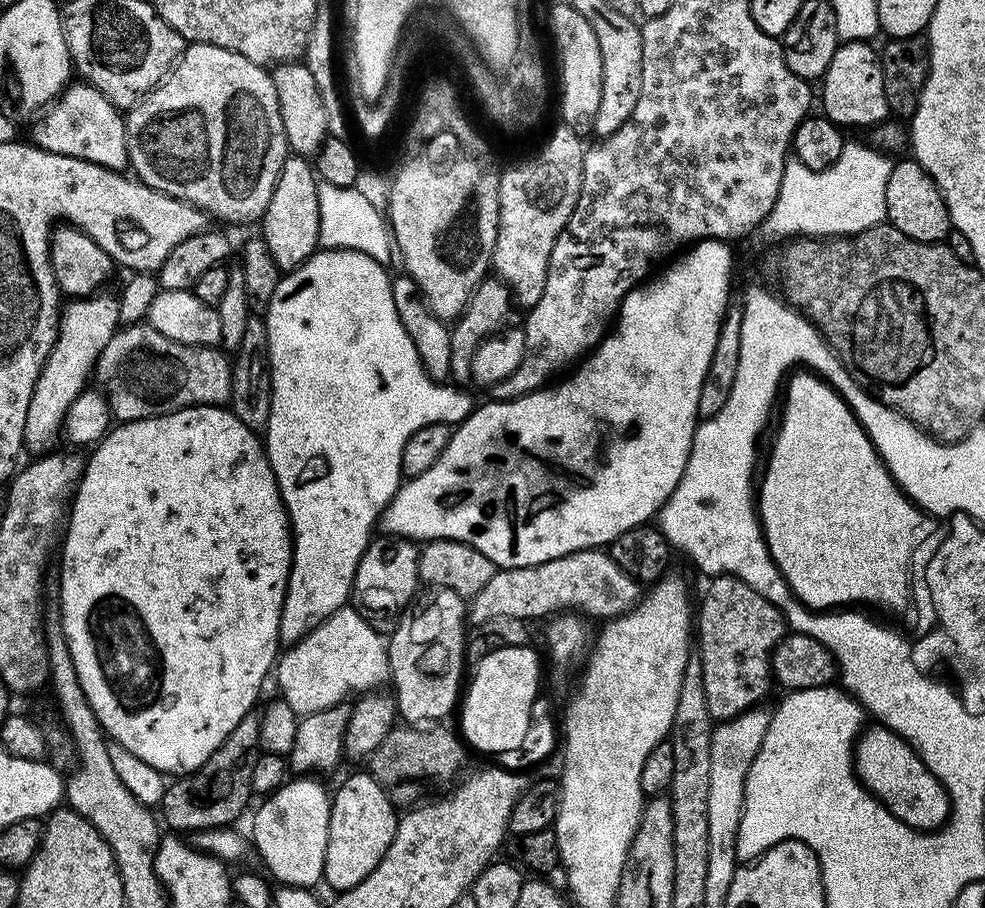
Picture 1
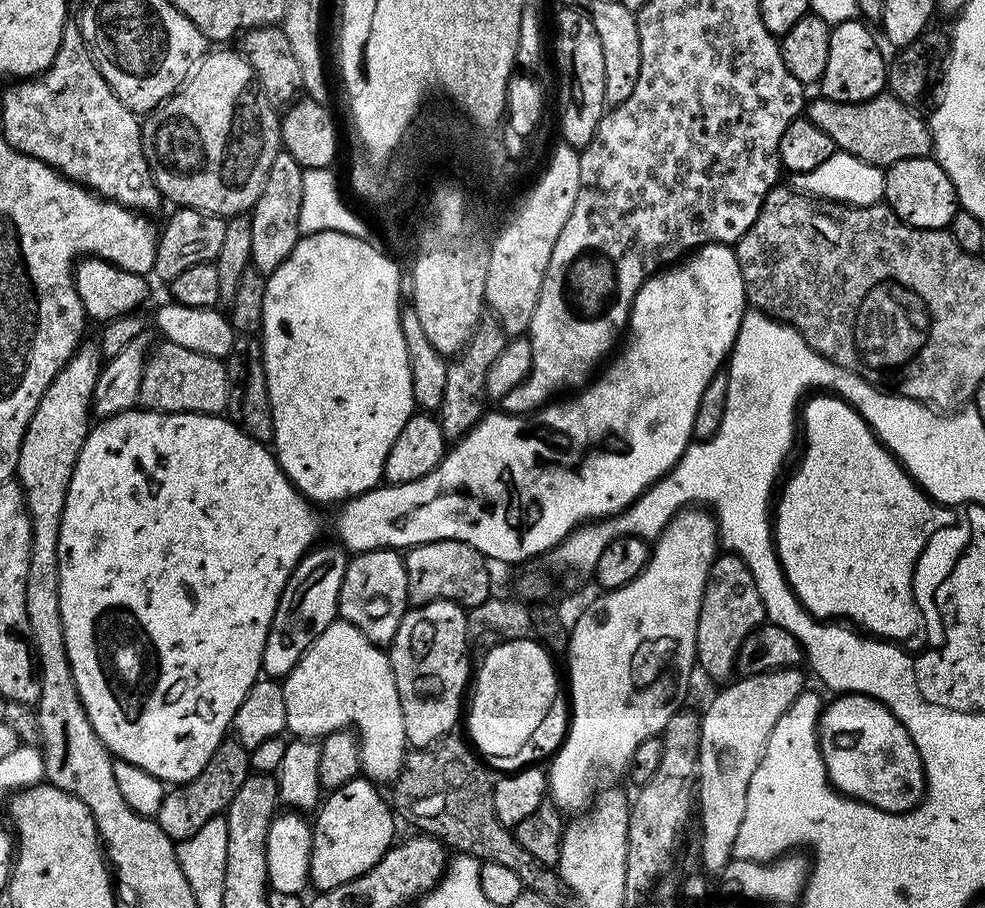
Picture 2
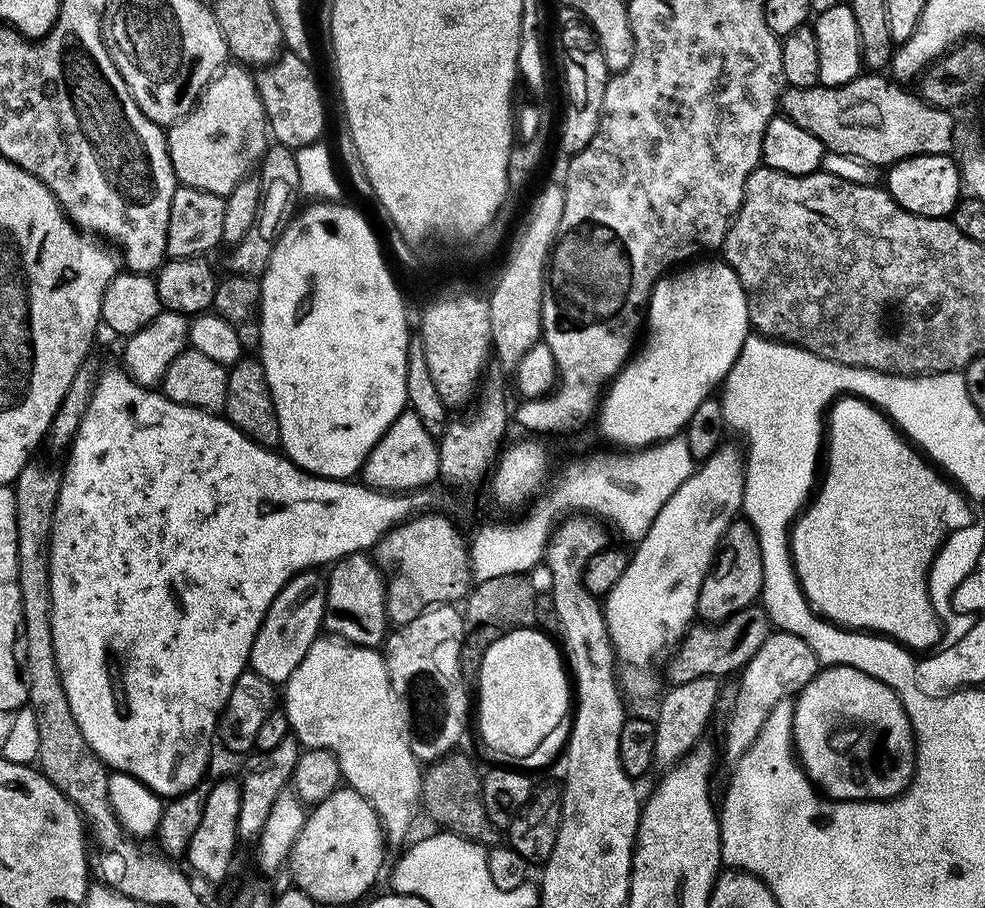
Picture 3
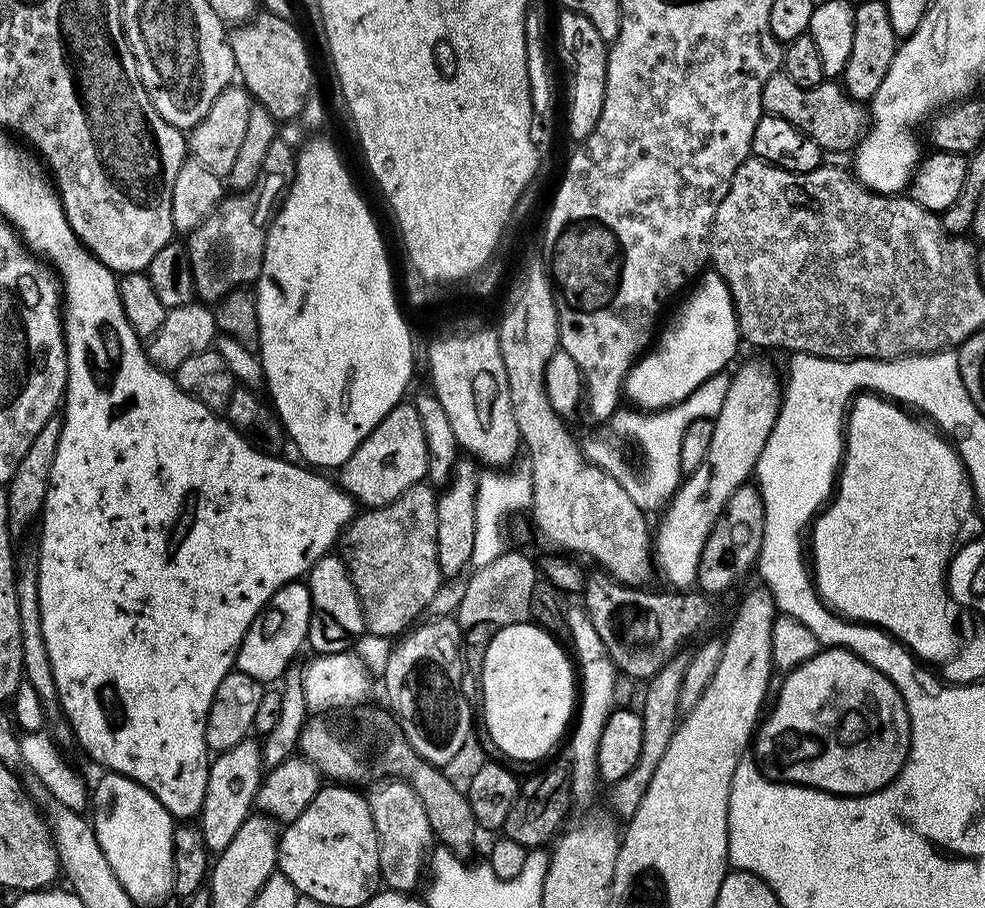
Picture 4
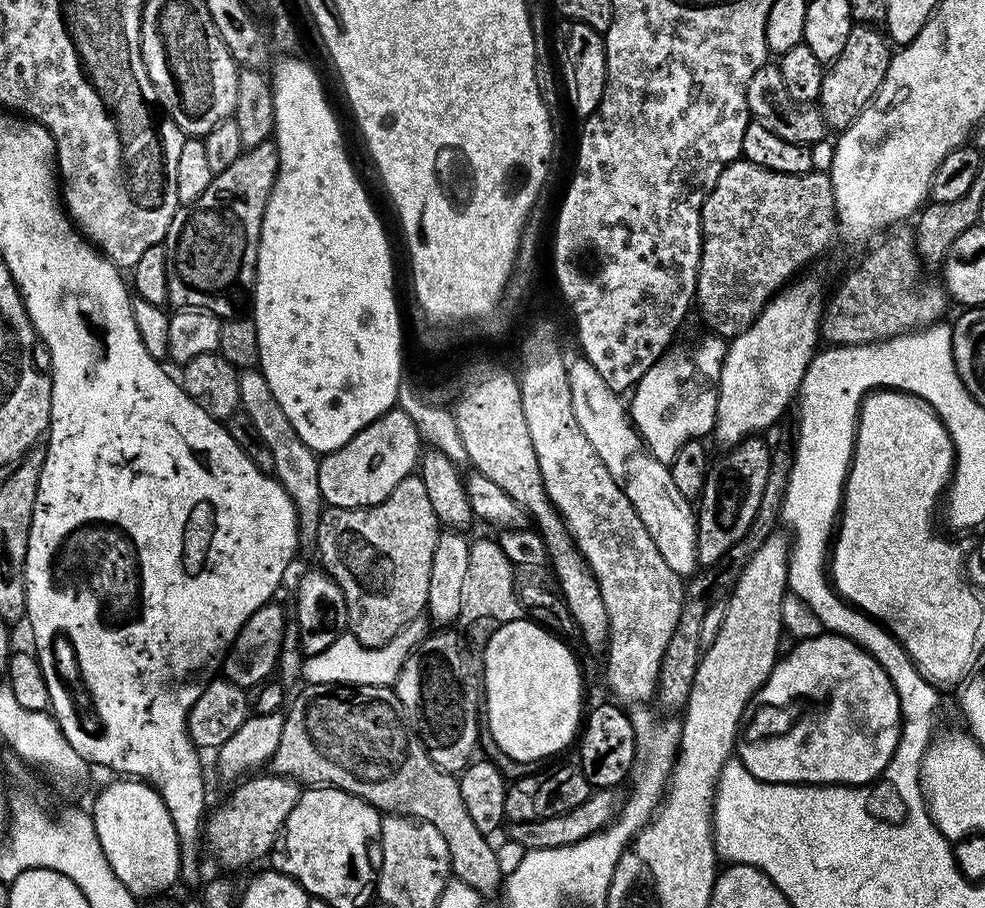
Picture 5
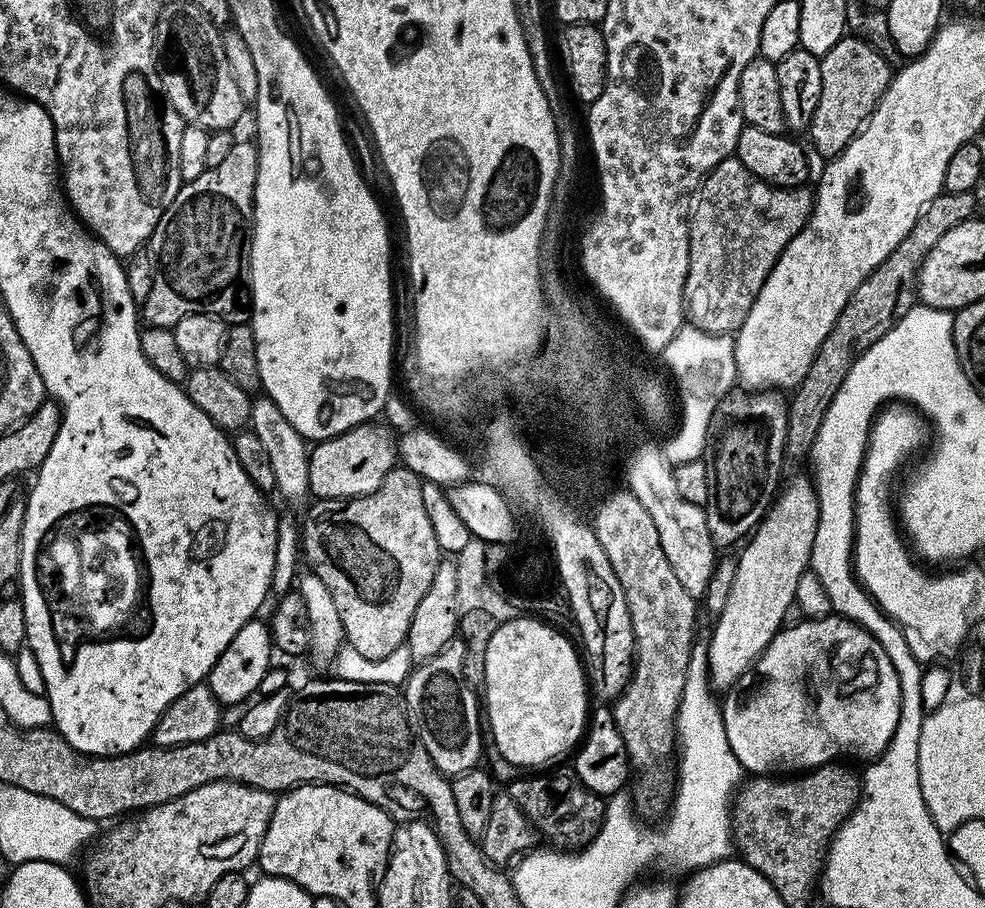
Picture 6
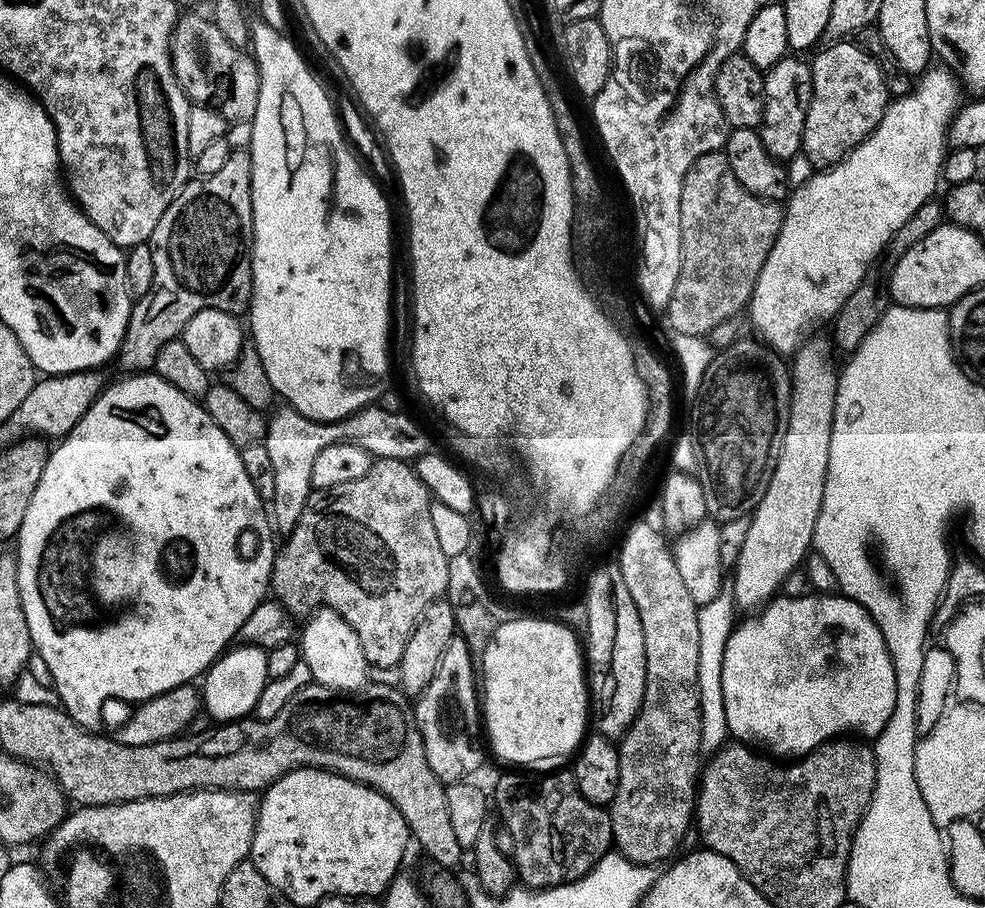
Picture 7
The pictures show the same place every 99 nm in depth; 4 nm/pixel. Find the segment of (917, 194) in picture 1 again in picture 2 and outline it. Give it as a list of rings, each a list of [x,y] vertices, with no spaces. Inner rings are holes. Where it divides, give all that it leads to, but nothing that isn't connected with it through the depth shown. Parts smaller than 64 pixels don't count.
[[[931,155],[906,158],[902,162],[891,164],[884,174],[883,203],[892,208],[894,214],[898,214],[898,218],[902,218],[902,222],[906,222],[911,228],[925,228],[926,230],[947,229],[958,211],[954,182],[950,182],[946,170],[942,170],[942,166]]]

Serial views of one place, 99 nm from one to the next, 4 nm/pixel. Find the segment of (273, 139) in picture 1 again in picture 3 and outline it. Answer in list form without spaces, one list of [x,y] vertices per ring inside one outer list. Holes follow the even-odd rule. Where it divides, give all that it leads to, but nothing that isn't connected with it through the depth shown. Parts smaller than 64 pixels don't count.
[[[244,66],[225,67],[199,93],[195,106],[167,129],[166,135],[170,162],[181,185],[228,196],[238,182],[249,179],[248,171],[263,161],[270,147],[268,115],[256,89],[255,75]]]

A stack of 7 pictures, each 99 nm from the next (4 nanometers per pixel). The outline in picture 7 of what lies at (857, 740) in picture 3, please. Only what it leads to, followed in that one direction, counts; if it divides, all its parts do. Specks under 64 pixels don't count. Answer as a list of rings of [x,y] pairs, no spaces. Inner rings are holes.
[[[811,594],[812,596],[784,596],[777,595],[768,601],[758,614],[752,614],[744,625],[733,628],[728,635],[724,661],[722,662],[722,694],[726,706],[726,726],[729,737],[733,741],[743,742],[749,746],[759,746],[769,753],[780,758],[799,758],[808,752],[813,752],[820,744],[827,744],[833,738],[843,737],[845,734],[855,734],[860,738],[875,738],[880,731],[890,722],[890,714],[894,714],[896,705],[896,671],[892,656],[888,653],[888,647],[884,641],[882,630],[870,618],[870,614],[858,602],[843,594]]]

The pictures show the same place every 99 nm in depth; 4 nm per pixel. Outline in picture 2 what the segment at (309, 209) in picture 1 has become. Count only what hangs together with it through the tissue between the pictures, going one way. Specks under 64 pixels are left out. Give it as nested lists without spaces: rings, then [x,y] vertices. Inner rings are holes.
[[[281,150],[274,158],[274,166],[270,166],[266,186],[262,186],[262,194],[250,213],[254,234],[252,264],[263,274],[271,274],[278,270],[278,266],[286,262],[290,250],[294,250],[294,246],[300,241],[299,207],[302,206],[304,171],[289,152]]]

